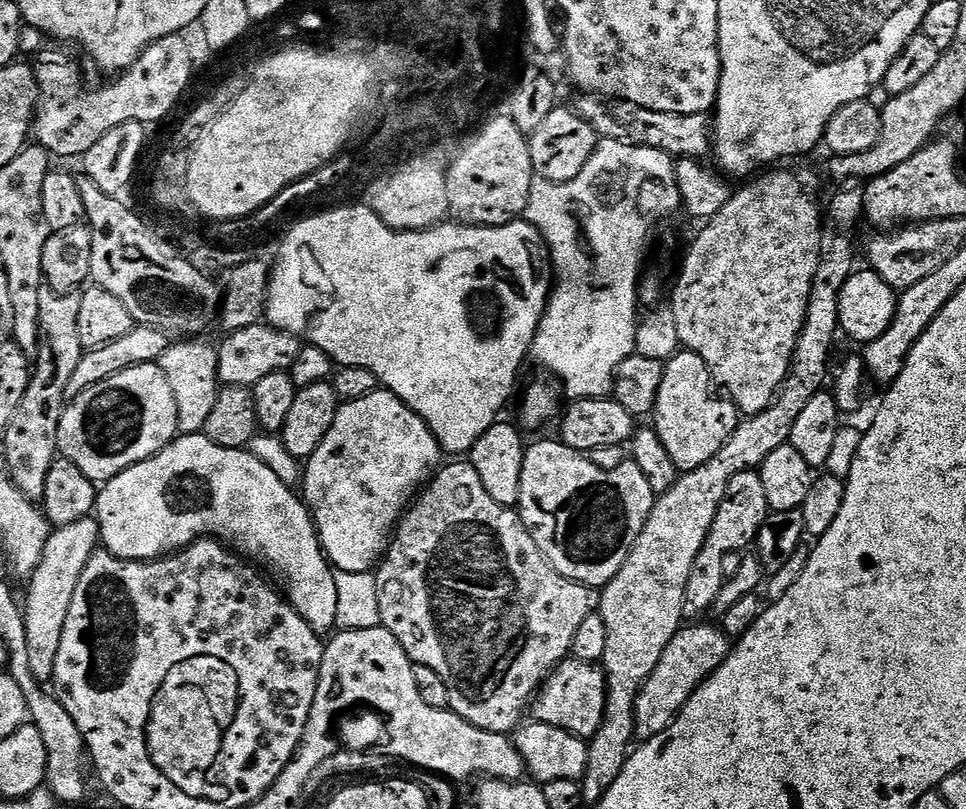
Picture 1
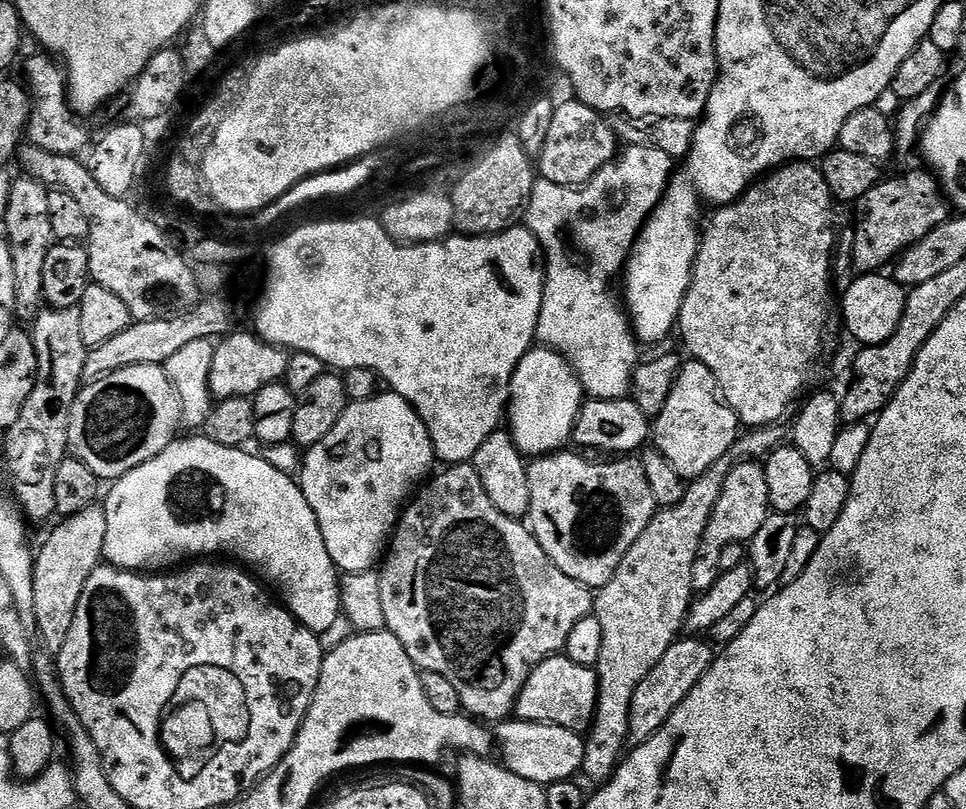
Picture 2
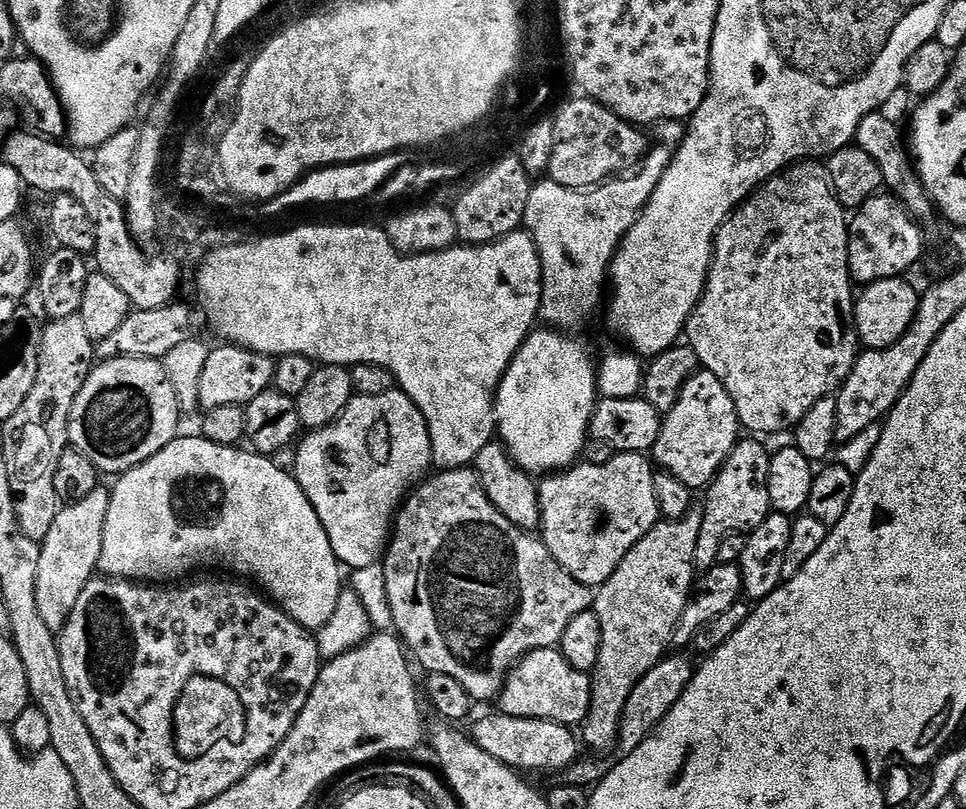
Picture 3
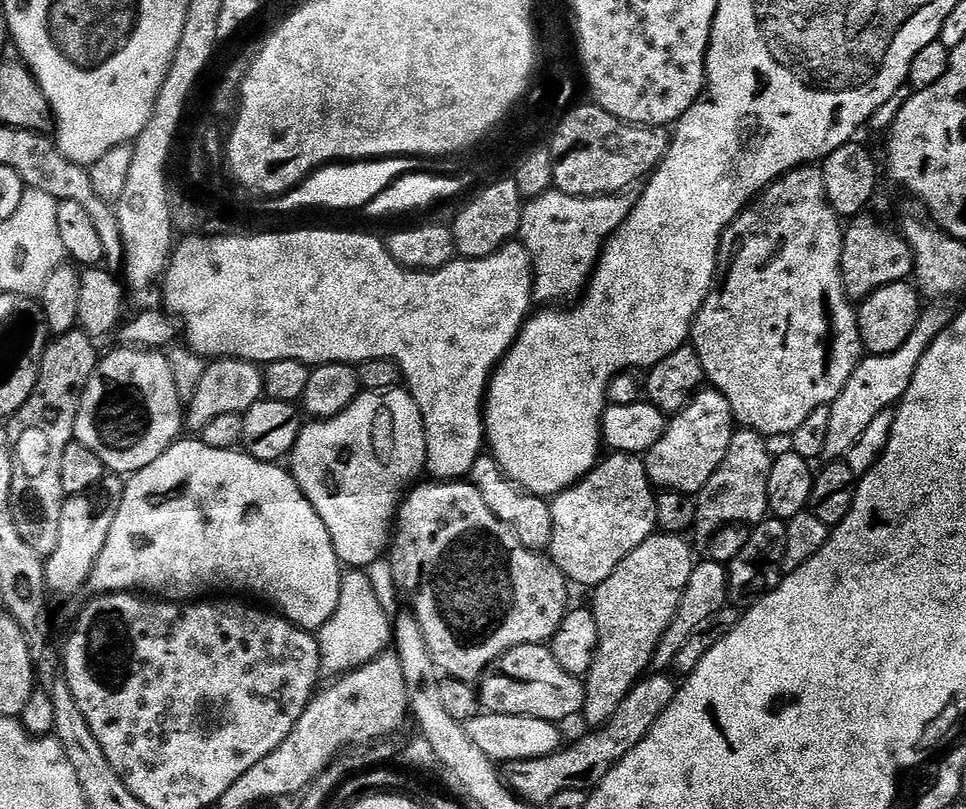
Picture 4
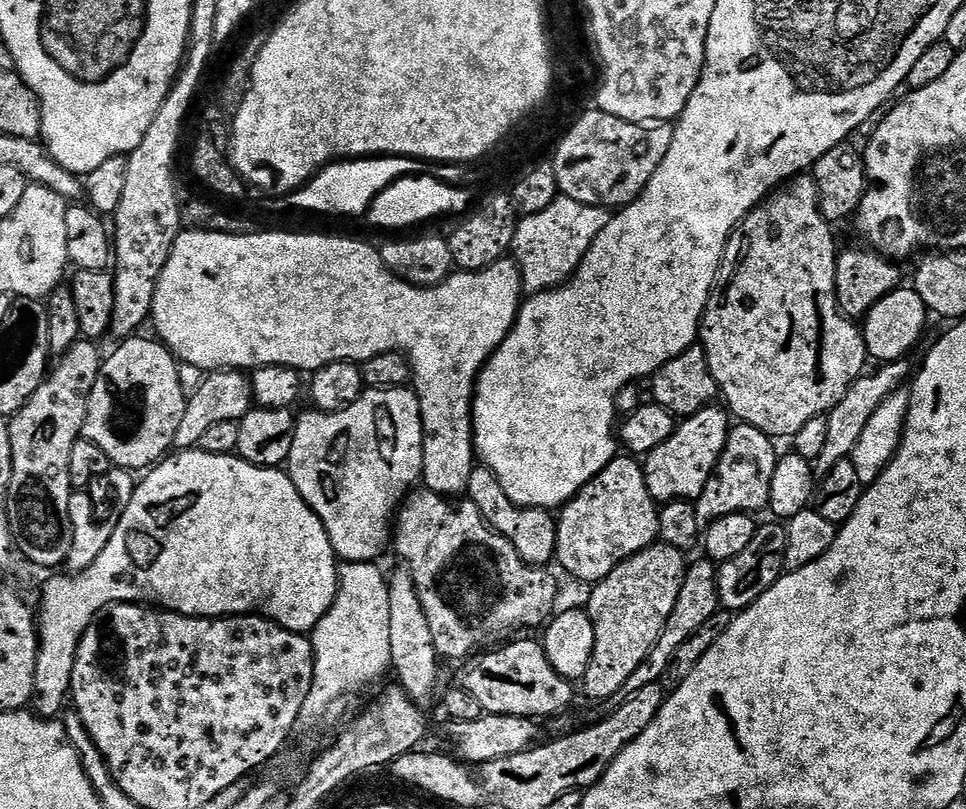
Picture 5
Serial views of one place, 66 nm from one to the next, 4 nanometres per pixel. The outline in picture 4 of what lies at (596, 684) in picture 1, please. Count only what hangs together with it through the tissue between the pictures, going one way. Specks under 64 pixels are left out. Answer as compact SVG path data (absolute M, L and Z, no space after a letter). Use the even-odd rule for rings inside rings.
M518 644L499 656L480 677L478 691L481 709L494 714L522 714L561 722L584 711L584 680L562 670L548 644Z

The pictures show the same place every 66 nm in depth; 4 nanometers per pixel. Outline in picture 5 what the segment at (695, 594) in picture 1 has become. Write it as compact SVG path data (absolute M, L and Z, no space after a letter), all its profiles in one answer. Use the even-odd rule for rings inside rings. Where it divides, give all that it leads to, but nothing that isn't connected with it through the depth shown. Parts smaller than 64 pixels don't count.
M737 423L729 427L726 446L718 458L718 466L714 474L710 474L706 490L702 490L694 502L701 526L710 525L726 514L757 514L768 508L770 481L774 479L774 466L778 459L778 451L772 444L775 444L773 437L749 424Z

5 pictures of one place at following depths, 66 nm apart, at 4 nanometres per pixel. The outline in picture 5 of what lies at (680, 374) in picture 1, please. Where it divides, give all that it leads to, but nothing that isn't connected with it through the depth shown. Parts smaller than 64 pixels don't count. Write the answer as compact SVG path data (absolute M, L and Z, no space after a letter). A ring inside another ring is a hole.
M716 407L703 408L698 414L681 419L670 438L643 457L646 490L650 490L652 499L661 505L672 500L695 502L702 490L706 490L706 482L710 482L710 474L714 474L718 458L726 446L730 427L729 413L723 407Z

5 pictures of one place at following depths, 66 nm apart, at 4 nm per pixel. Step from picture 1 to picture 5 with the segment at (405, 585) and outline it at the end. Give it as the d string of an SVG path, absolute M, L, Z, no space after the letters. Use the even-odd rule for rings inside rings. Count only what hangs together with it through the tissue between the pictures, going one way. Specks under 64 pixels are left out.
M413 490L409 492L408 495L404 497L404 503L400 505L396 513L396 519L394 521L394 548L395 544L397 554L408 563L405 564L406 571L412 576L412 581L416 584L422 606L426 610L426 618L430 622L430 630L434 634L434 646L436 647L437 653L439 653L445 661L464 660L467 656L472 655L472 657L475 657L477 654L483 653L493 646L503 645L509 637L516 634L511 634L511 632L516 632L519 628L538 627L537 629L539 629L541 626L547 625L548 621L552 619L554 613L557 611L556 580L548 573L549 569L544 566L526 564L523 558L518 554L518 550L514 550L514 546L510 546L508 539L502 534L495 532L492 527L485 522L482 518L482 514L478 510L478 506L470 499L449 498L427 490Z

